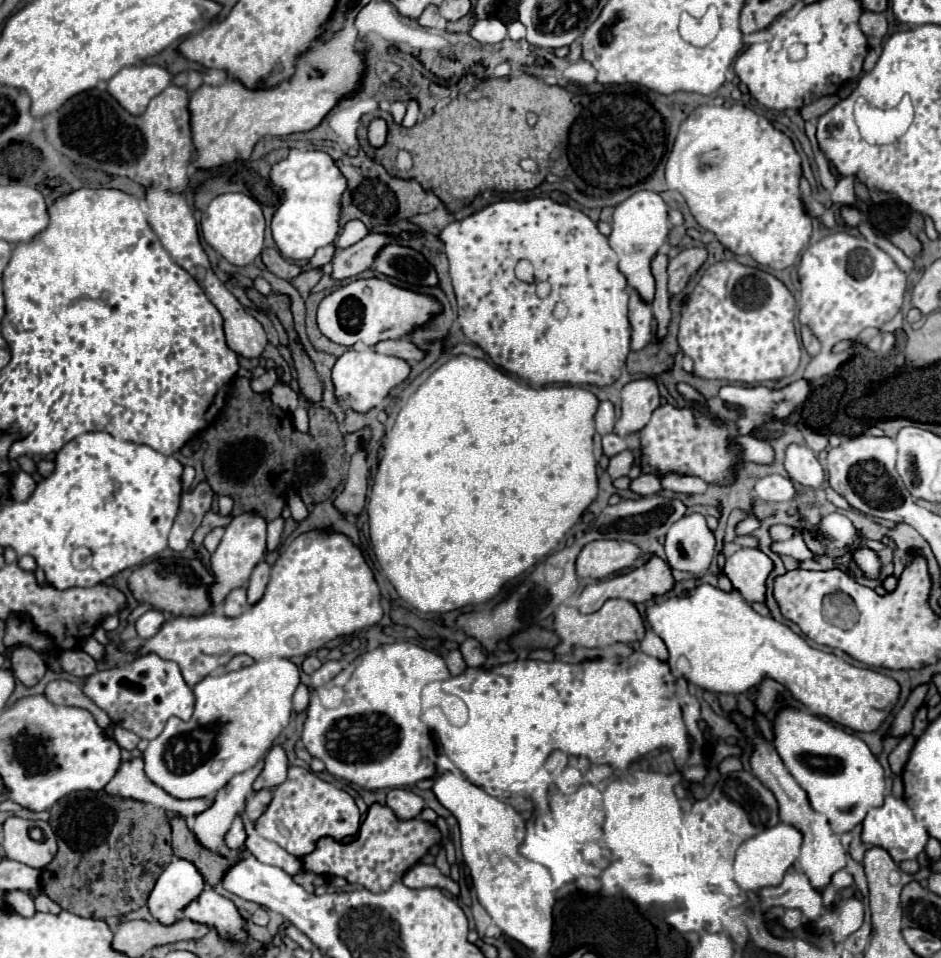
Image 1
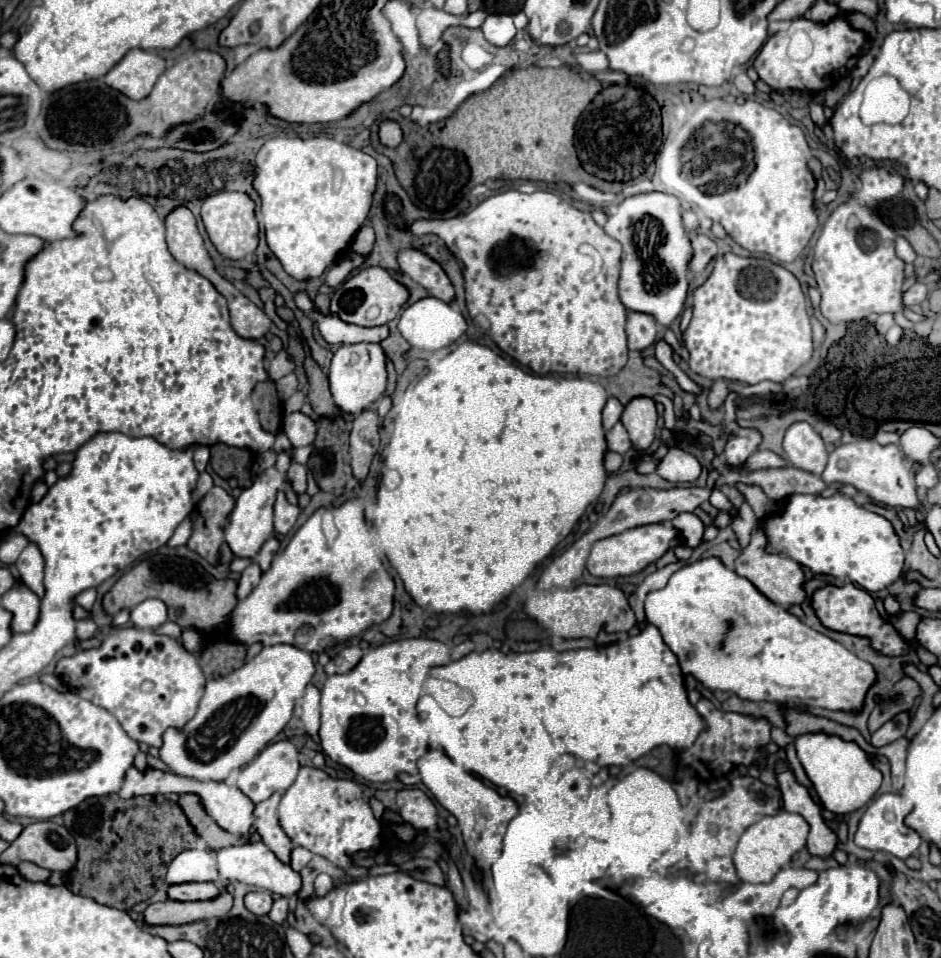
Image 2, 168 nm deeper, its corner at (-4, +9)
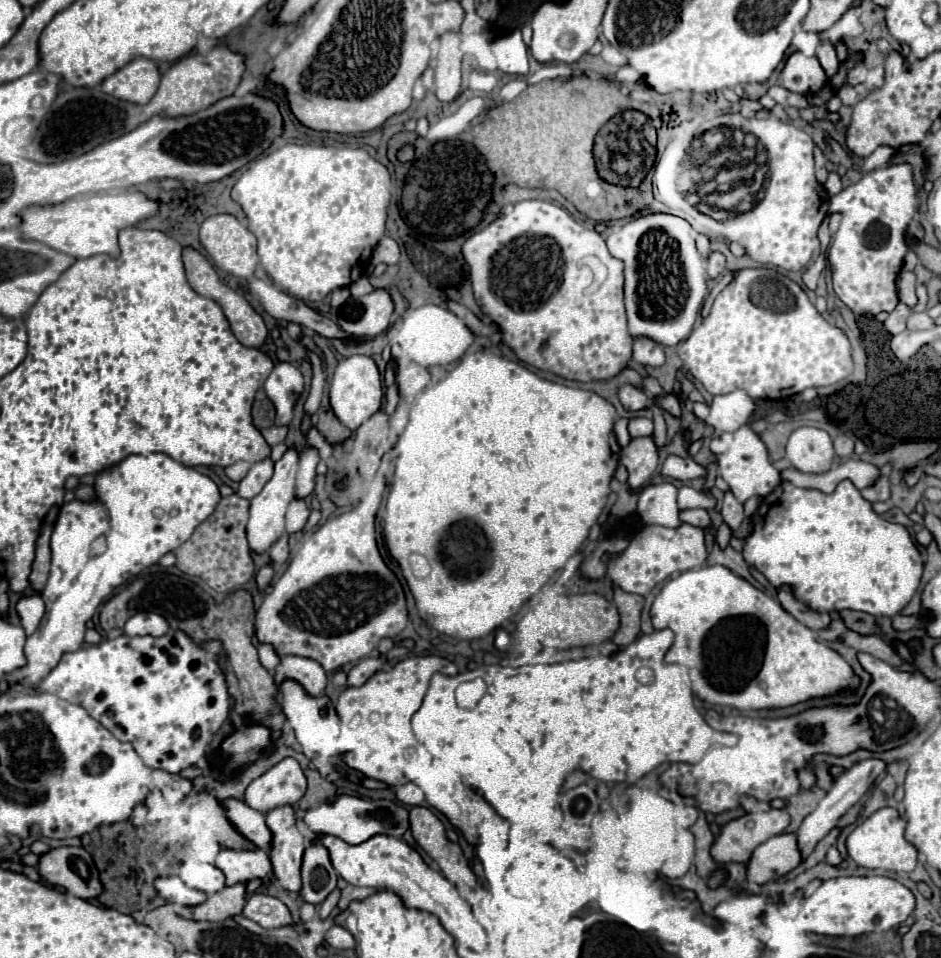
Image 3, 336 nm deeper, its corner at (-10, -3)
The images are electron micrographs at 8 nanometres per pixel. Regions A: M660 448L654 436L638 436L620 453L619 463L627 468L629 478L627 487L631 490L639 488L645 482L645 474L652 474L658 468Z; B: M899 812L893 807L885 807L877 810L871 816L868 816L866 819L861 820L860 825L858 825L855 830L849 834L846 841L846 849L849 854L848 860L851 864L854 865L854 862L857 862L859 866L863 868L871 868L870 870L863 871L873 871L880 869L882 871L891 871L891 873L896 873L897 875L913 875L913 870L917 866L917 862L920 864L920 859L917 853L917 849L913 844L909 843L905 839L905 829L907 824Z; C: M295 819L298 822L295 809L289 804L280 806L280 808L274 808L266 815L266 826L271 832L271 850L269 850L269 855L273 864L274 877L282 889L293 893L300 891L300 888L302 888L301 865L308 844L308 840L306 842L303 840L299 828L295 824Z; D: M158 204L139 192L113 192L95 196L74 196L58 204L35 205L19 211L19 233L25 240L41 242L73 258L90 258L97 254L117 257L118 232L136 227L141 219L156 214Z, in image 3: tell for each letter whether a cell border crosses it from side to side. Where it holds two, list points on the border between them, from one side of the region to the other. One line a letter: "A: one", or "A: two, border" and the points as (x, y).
A: one
B: one
C: one
D: one

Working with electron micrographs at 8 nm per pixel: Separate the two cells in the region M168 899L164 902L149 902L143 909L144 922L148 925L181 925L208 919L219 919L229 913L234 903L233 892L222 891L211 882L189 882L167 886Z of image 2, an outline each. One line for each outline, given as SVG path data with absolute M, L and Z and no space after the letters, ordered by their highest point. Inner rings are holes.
M189 882L170 884L167 886L168 899L192 902L196 900L212 900L220 894L219 888L211 882Z
M220 891L212 900L181 902L167 899L149 902L143 909L144 922L148 925L181 925L208 919L219 919L229 913L234 903L233 892Z

